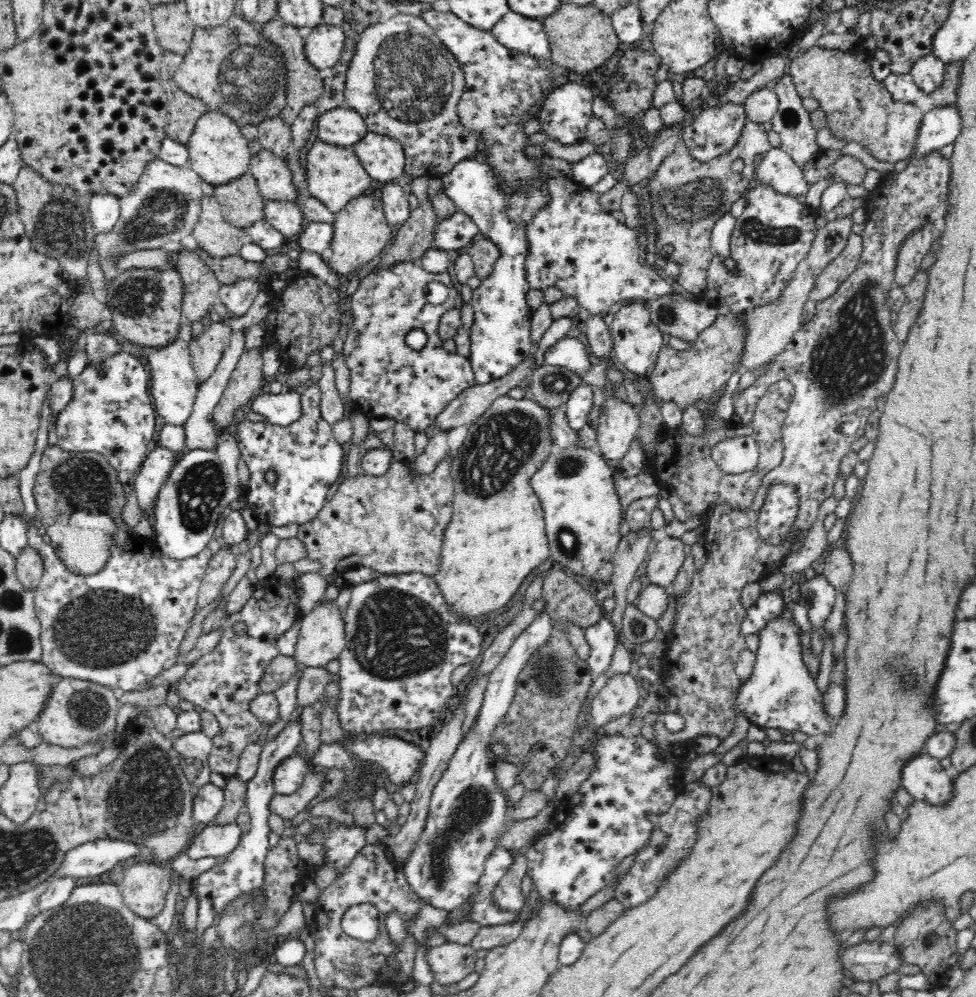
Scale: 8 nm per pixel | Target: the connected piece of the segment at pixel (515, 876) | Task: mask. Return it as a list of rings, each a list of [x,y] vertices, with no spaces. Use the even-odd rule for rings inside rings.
[[[524,850],[512,852],[512,862],[492,892],[499,908],[526,910],[526,901],[520,889],[520,882],[526,873],[528,873],[528,869]]]

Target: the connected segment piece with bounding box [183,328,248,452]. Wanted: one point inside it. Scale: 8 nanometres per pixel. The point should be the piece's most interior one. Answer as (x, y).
(201, 433)

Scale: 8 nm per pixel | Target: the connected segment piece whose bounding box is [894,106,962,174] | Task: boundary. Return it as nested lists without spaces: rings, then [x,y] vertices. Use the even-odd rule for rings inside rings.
[[[956,106],[936,107],[922,117],[916,144],[909,155],[895,162],[895,171],[900,174],[908,168],[908,164],[914,158],[928,156],[932,152],[938,152],[945,146],[953,144],[960,135],[960,115]]]

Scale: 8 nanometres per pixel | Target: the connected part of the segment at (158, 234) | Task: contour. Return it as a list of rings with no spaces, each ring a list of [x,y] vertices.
[[[159,156],[153,158],[146,167],[135,187],[127,195],[119,198],[120,216],[117,223],[106,232],[96,232],[93,236],[91,252],[98,255],[97,262],[105,278],[118,274],[118,260],[136,250],[152,250],[168,244],[180,242],[191,234],[199,219],[203,200],[202,179],[188,165],[174,166]]]

